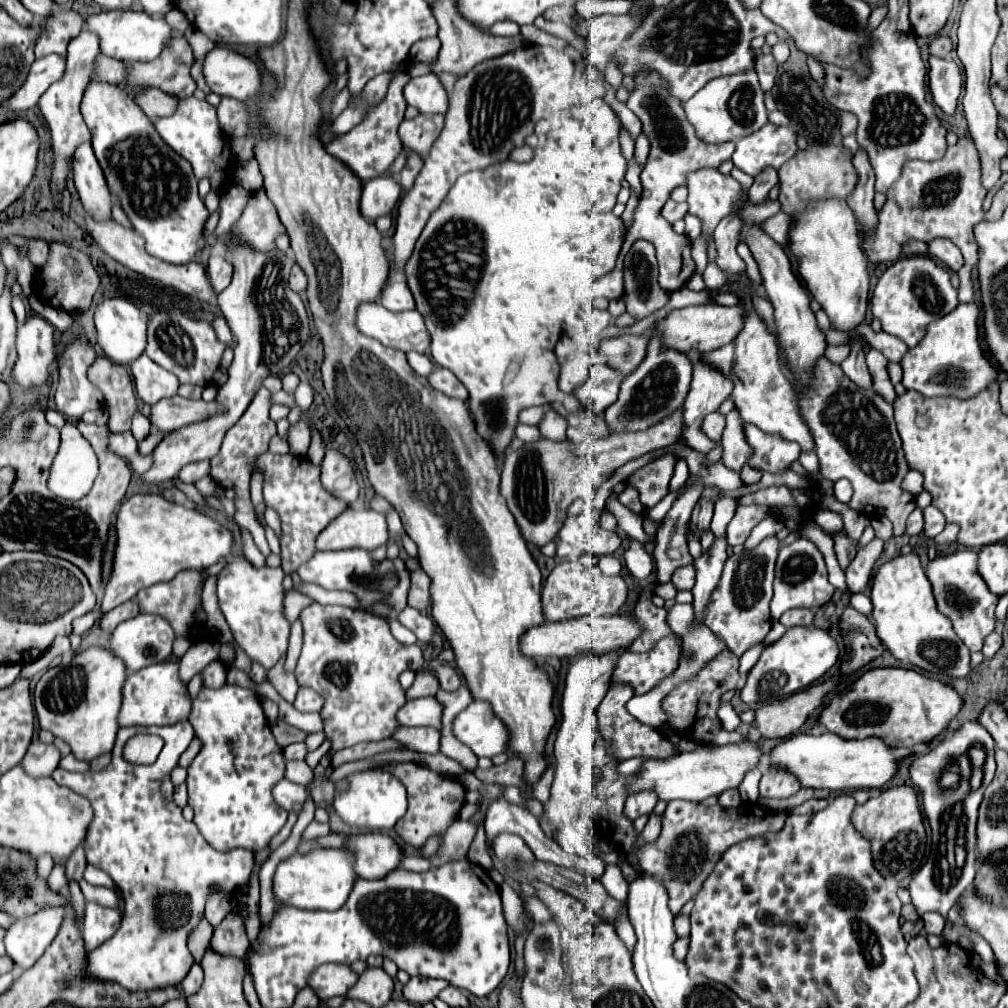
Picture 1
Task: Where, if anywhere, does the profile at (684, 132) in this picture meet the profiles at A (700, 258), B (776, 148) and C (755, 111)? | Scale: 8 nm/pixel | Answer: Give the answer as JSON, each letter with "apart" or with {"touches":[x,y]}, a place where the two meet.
{"A":{"touches":[691,256]},"B":{"touches":[733,150]},"C":{"touches":[698,135]}}

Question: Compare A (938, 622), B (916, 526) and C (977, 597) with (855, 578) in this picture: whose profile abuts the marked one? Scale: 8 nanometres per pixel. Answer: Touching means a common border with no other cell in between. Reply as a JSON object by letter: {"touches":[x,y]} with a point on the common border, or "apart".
{"A":{"touches":[870,580]},"B":"apart","C":"apart"}

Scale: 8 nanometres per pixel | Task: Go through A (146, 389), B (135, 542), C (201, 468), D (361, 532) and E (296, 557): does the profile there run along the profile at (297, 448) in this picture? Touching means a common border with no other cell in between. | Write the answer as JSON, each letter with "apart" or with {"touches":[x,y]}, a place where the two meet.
{"A":"apart","B":"apart","C":"apart","D":"apart","E":{"touches":[297,456]}}

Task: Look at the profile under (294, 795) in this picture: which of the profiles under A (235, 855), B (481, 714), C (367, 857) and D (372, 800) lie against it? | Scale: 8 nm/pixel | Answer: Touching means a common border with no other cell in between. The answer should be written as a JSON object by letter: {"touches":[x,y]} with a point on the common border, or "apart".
{"A":"apart","B":"apart","C":"apart","D":"apart"}

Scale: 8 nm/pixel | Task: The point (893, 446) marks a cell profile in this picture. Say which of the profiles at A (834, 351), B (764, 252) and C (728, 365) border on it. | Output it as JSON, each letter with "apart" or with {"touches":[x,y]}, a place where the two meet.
{"A":{"touches":[831,360]},"B":{"touches":[793,370]},"C":{"touches":[796,397]}}

